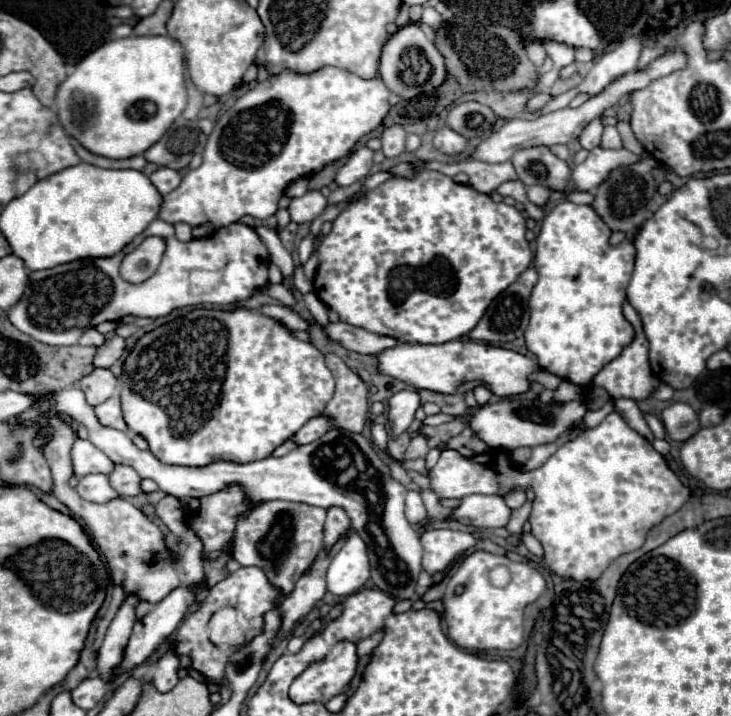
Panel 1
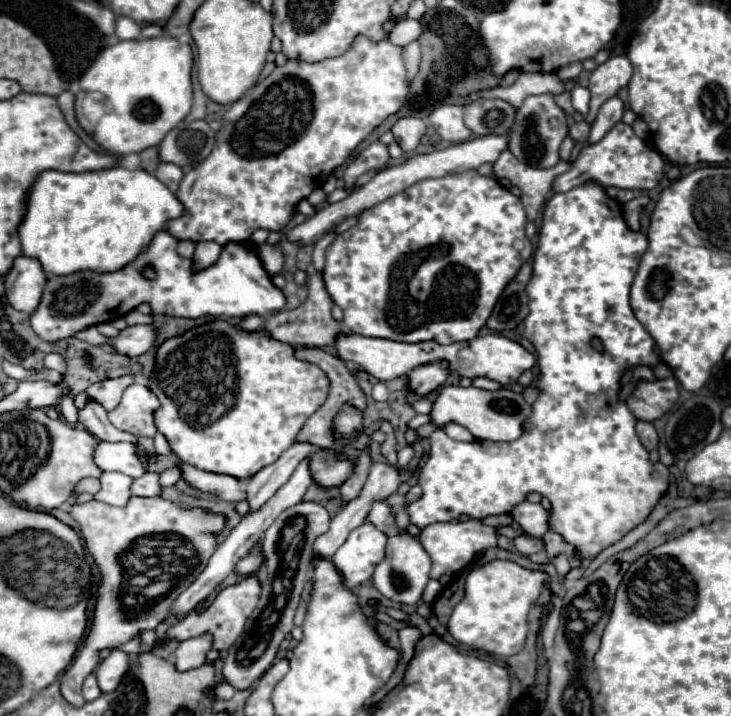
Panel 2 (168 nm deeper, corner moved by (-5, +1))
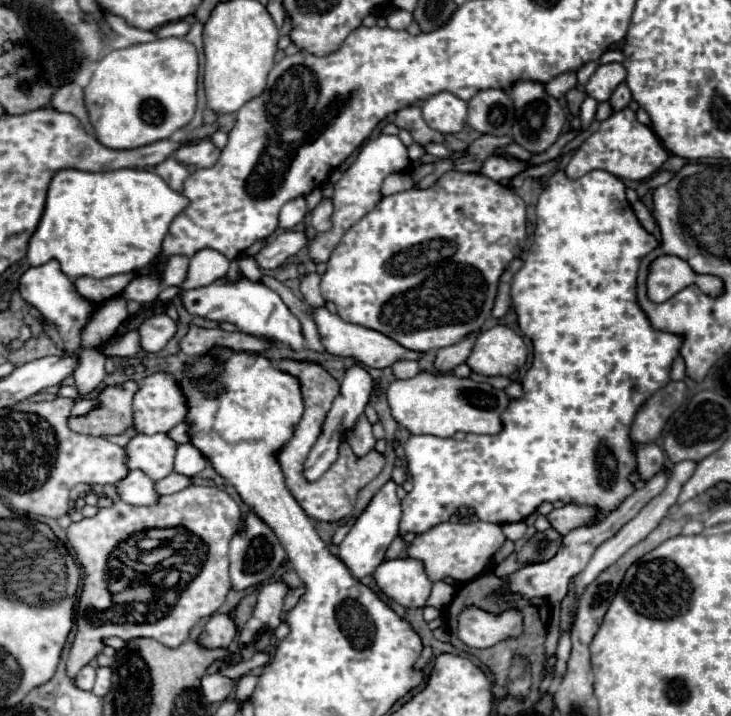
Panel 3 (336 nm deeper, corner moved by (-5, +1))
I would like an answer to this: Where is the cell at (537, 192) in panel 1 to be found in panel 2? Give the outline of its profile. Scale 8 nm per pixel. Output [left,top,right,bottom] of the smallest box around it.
[551,122,665,192]

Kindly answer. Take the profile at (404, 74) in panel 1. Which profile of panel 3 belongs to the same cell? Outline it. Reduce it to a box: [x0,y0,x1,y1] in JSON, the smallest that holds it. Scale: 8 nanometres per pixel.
[387,10,413,28]

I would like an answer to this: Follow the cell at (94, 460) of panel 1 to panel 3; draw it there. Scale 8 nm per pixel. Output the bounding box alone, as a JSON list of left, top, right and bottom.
[125,432,179,480]

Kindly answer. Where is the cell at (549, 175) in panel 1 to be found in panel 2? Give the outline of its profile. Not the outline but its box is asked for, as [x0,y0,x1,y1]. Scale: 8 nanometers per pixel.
[511,94,567,168]

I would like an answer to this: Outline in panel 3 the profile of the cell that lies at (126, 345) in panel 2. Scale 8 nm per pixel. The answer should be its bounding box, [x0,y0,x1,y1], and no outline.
[139,314,177,352]

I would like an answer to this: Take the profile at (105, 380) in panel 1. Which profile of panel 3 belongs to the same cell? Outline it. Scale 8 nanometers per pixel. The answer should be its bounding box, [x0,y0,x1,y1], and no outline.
[69,382,137,436]

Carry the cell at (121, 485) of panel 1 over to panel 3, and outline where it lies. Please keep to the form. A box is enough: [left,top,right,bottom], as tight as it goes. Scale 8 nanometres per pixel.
[155,472,193,494]

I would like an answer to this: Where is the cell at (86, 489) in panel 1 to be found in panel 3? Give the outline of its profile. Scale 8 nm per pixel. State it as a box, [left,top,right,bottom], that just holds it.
[117,470,159,504]

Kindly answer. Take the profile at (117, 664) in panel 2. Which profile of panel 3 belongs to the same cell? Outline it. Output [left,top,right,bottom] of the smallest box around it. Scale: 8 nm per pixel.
[93,668,111,696]

